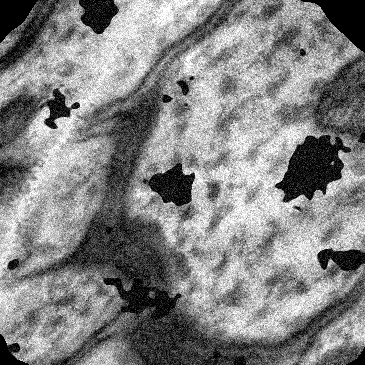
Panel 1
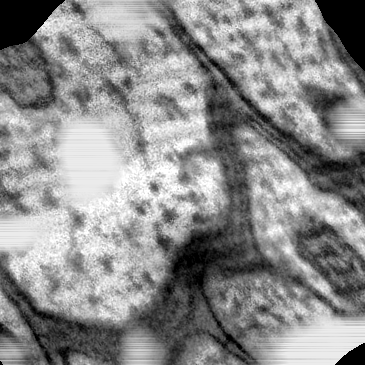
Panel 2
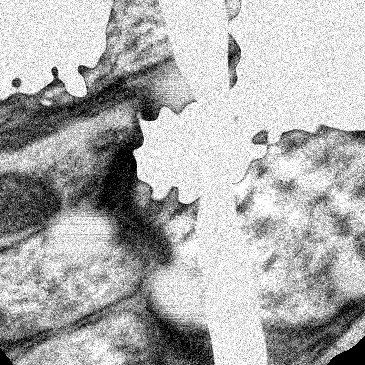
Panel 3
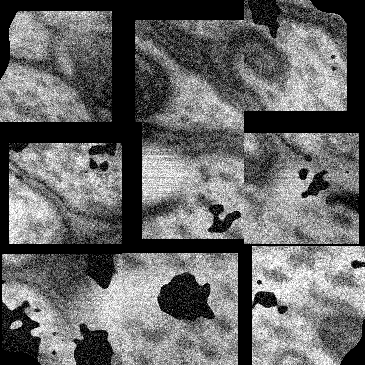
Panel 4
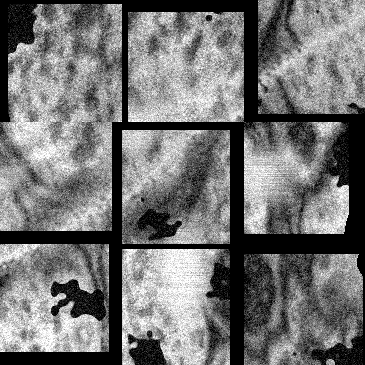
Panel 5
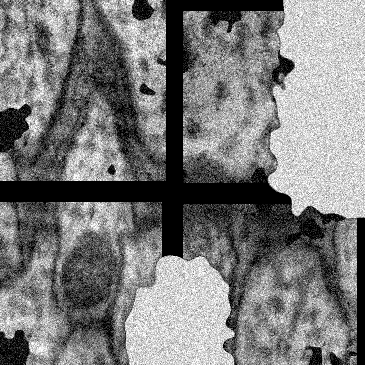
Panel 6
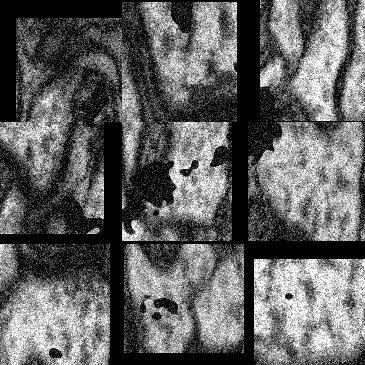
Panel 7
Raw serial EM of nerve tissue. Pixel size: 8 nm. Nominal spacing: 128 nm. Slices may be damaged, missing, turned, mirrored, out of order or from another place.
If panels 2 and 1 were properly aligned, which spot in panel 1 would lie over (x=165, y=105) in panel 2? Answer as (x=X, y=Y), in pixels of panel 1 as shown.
(x=212, y=100)

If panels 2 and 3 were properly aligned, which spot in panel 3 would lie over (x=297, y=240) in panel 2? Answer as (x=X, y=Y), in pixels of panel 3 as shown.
(x=33, y=209)

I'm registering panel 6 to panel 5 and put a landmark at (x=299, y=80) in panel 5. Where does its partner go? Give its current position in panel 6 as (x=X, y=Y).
(x=52, y=82)

